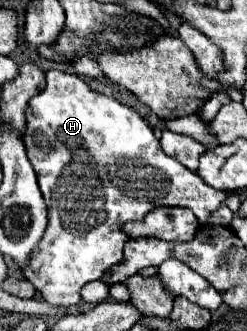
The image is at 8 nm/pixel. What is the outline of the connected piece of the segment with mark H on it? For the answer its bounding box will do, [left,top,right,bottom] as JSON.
[24,69,230,307]

